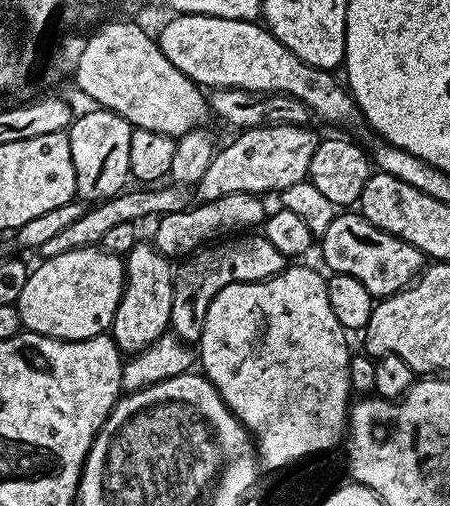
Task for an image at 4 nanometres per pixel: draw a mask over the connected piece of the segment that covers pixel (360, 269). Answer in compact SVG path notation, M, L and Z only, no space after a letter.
M346 209L338 213L338 216L327 225L326 232L320 235L320 243L321 239L322 259L331 267L329 270L336 275L356 277L356 281L360 281L360 285L364 285L364 289L368 289L368 293L373 295L375 300L387 299L389 295L403 291L410 286L412 277L421 275L424 270L424 256L420 249L416 249L416 245L372 225L354 209Z

